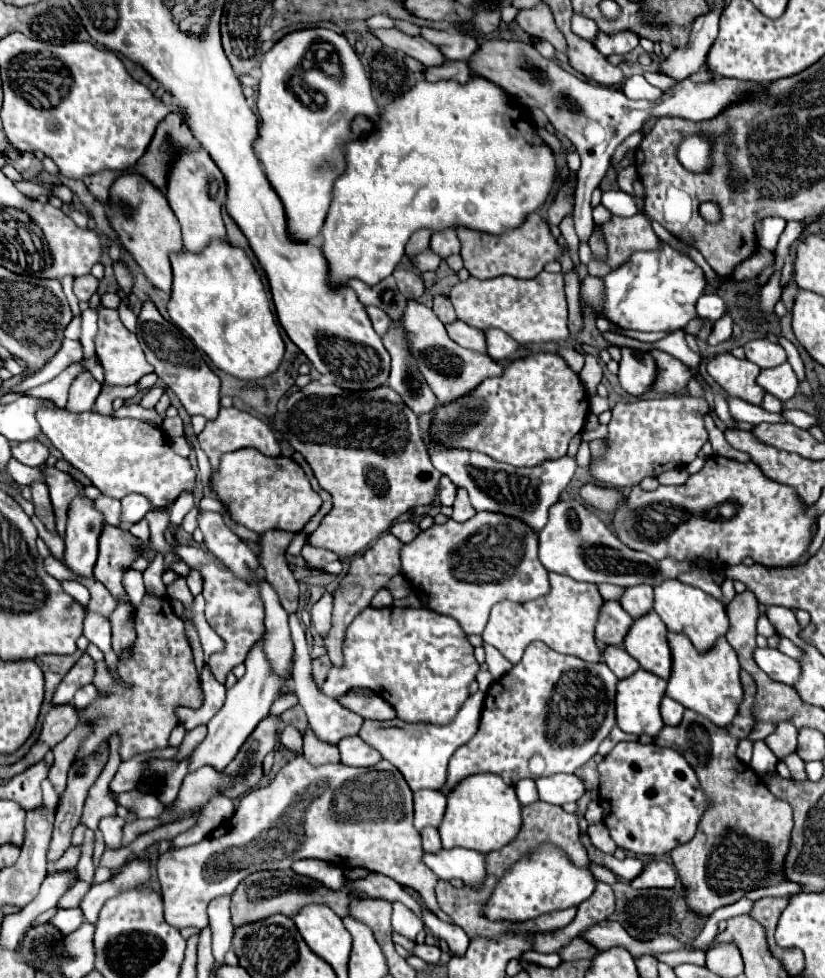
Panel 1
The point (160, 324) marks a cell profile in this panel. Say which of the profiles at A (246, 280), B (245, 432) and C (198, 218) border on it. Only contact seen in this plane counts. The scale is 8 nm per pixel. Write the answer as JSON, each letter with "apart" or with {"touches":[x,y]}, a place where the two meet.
{"A":{"touches":[187,337]},"B":{"touches":[216,416]},"C":"apart"}

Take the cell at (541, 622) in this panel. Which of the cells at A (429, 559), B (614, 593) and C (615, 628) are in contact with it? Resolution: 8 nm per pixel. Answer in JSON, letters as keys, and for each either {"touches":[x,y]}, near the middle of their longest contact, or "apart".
{"A":{"touches":[534,598]},"B":{"touches":[600,593]},"C":{"touches":[595,625]}}

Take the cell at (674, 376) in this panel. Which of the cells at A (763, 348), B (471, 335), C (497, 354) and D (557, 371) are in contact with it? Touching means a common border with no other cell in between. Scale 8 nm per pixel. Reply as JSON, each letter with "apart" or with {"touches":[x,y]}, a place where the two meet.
{"A":"apart","B":"apart","C":"apart","D":"apart"}

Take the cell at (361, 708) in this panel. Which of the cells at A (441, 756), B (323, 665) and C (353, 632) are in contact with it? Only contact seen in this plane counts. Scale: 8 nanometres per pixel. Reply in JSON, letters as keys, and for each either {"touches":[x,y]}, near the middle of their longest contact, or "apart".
{"A":{"touches":[379,721]},"B":"apart","C":{"touches":[388,703]}}

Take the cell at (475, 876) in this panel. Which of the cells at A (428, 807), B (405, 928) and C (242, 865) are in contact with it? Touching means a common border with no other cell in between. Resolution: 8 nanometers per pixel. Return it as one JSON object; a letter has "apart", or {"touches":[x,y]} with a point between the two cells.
{"A":"apart","B":"apart","C":{"touches":[429,867]}}

